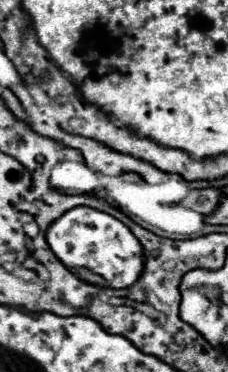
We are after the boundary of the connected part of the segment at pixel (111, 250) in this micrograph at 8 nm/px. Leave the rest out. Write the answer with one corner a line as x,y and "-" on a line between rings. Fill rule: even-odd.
78,206
64,212
48,226
46,242
74,276
100,288
128,288
144,270
144,248
138,238
120,220
96,208
-
84,272
94,276
88,278

